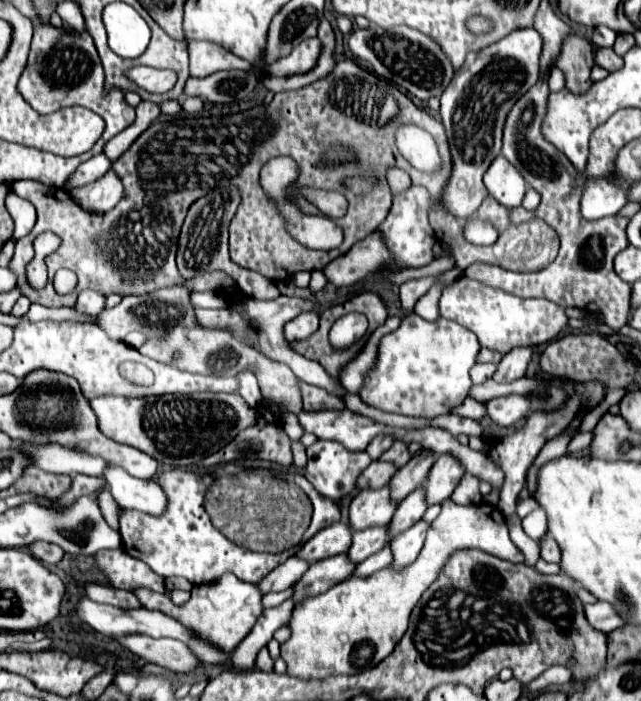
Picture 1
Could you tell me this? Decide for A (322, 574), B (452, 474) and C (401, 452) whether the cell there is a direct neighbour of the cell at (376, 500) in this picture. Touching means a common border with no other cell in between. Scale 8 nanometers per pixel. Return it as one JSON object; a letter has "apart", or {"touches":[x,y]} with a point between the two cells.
{"A":"apart","B":"apart","C":"apart"}

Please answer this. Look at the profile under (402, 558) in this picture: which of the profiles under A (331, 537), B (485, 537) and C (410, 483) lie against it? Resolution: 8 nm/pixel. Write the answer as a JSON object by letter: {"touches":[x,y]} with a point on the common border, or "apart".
{"A":"apart","B":{"touches":[416,557]},"C":"apart"}

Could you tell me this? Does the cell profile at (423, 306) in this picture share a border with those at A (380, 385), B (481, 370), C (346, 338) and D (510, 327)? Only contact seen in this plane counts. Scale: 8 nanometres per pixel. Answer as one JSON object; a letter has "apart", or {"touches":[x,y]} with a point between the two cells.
{"A":{"touches":[425,318]},"B":"apart","C":"apart","D":{"touches":[438,302]}}

